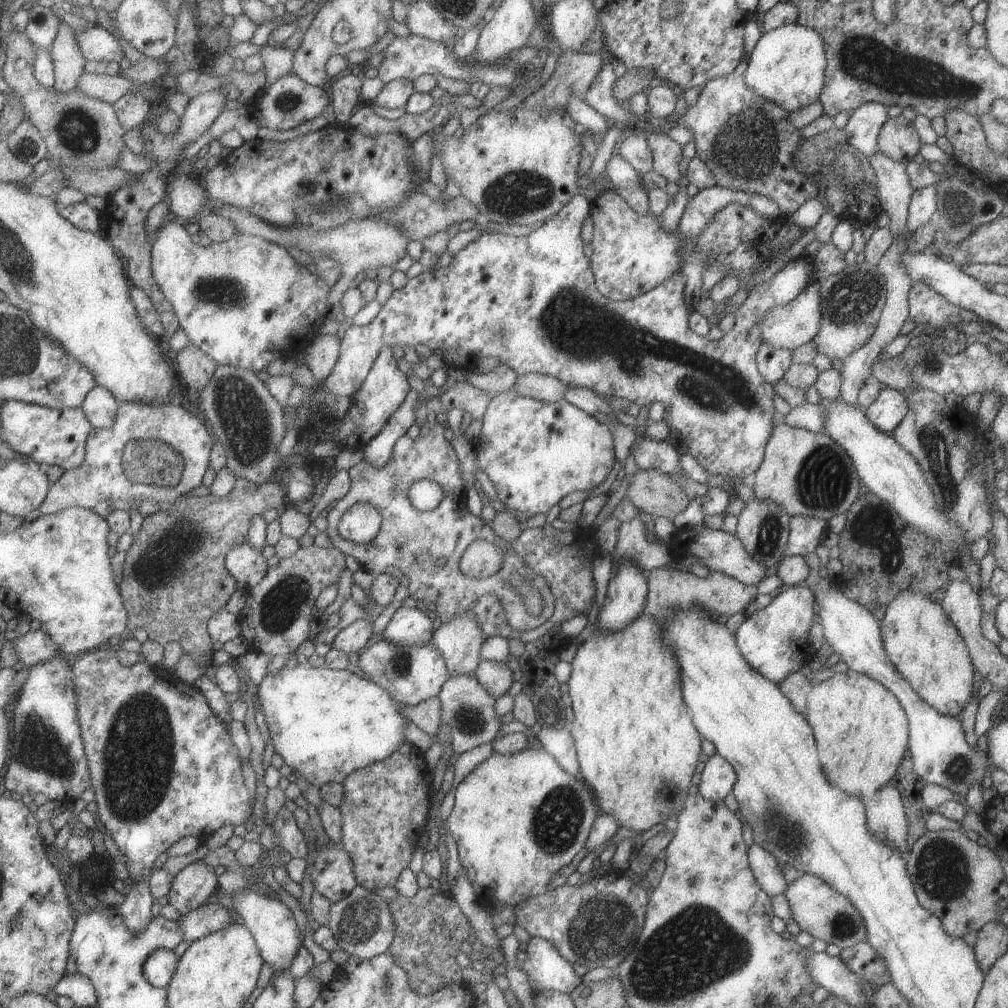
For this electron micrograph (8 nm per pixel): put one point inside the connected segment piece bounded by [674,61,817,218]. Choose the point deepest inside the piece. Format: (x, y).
(744, 140)

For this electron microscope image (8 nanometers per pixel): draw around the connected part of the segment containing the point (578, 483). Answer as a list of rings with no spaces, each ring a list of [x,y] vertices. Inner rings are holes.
[[[511,387],[491,397],[481,422],[479,436],[473,441],[478,469],[492,482],[500,504],[507,511],[519,510],[531,515],[545,515],[569,492],[591,491],[603,482],[617,461],[613,455],[613,438],[609,426],[601,424],[584,410],[563,399],[552,403],[540,401],[521,396]]]

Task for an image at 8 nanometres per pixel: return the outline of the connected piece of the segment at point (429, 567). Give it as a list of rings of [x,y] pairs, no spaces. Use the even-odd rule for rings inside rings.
[[[439,423],[433,425],[423,438],[402,436],[385,466],[378,467],[371,461],[362,460],[349,469],[351,488],[342,499],[334,502],[326,516],[326,532],[331,540],[331,546],[355,557],[362,568],[374,576],[385,573],[390,568],[398,574],[408,576],[408,588],[412,598],[415,601],[422,600],[442,622],[447,623],[455,618],[455,615],[462,615],[469,610],[476,598],[490,594],[499,602],[512,629],[528,631],[538,627],[549,618],[554,604],[548,584],[542,576],[536,575],[520,560],[510,543],[493,533],[489,523],[467,512],[463,492],[465,488],[459,476],[457,458],[451,444],[443,438],[443,427]],[[419,479],[433,481],[443,491],[441,502],[433,510],[420,511],[413,506],[410,490],[413,482]],[[358,502],[371,502],[384,516],[381,532],[373,542],[364,545],[343,538],[339,530],[344,512]],[[474,540],[484,540],[500,548],[503,560],[495,574],[482,579],[469,578],[461,574],[458,569],[460,556]],[[439,559],[445,560],[443,566],[437,566]],[[514,574],[522,576],[540,594],[542,605],[537,616],[527,610],[522,596],[510,585],[509,579]]]

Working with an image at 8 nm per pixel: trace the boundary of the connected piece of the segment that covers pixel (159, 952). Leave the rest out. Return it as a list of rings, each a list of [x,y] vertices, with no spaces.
[[[157,949],[149,958],[144,966],[146,979],[157,988],[168,988],[176,975],[179,956],[173,949]]]

